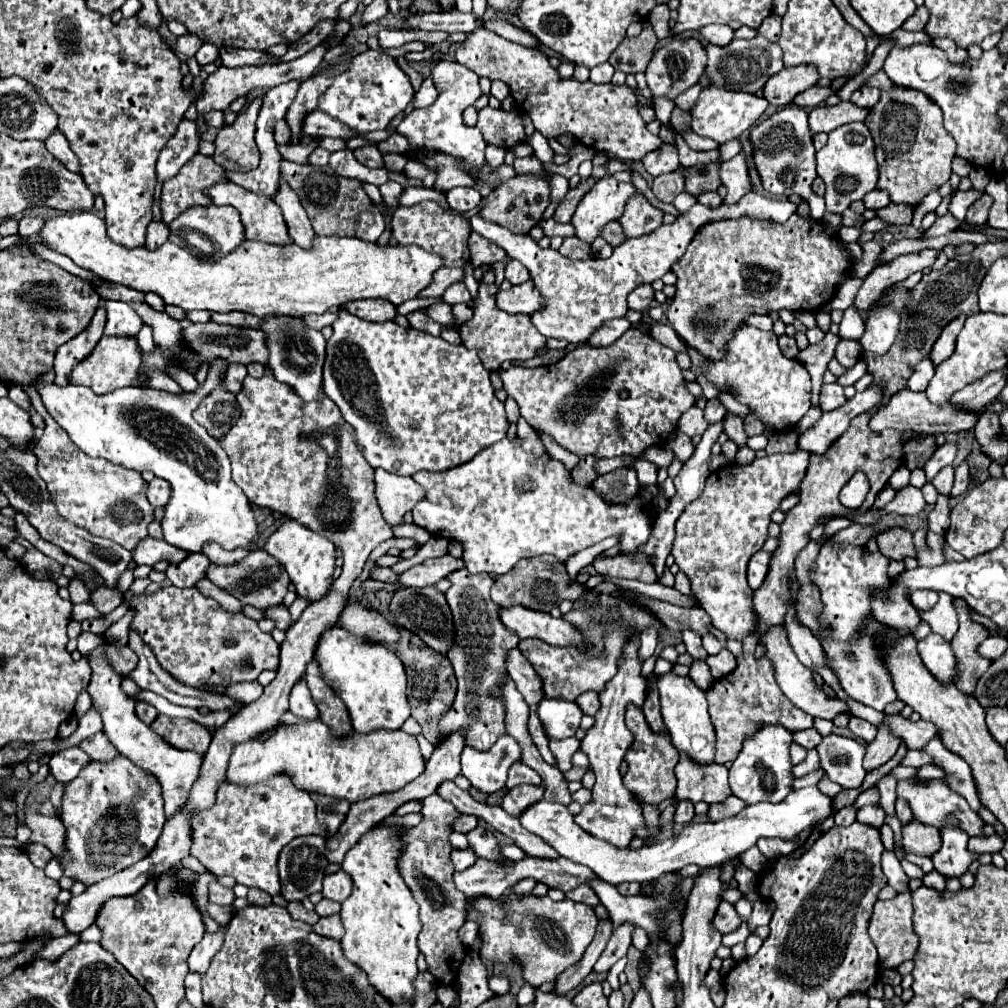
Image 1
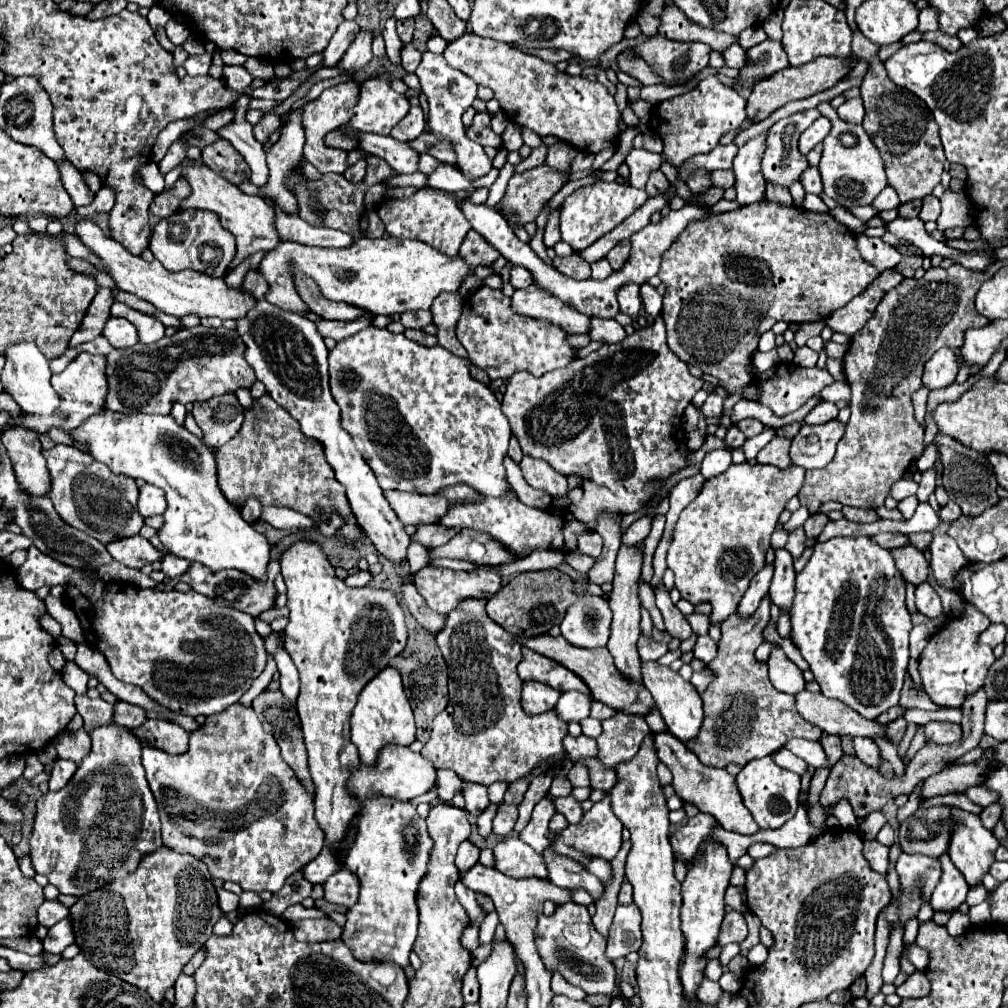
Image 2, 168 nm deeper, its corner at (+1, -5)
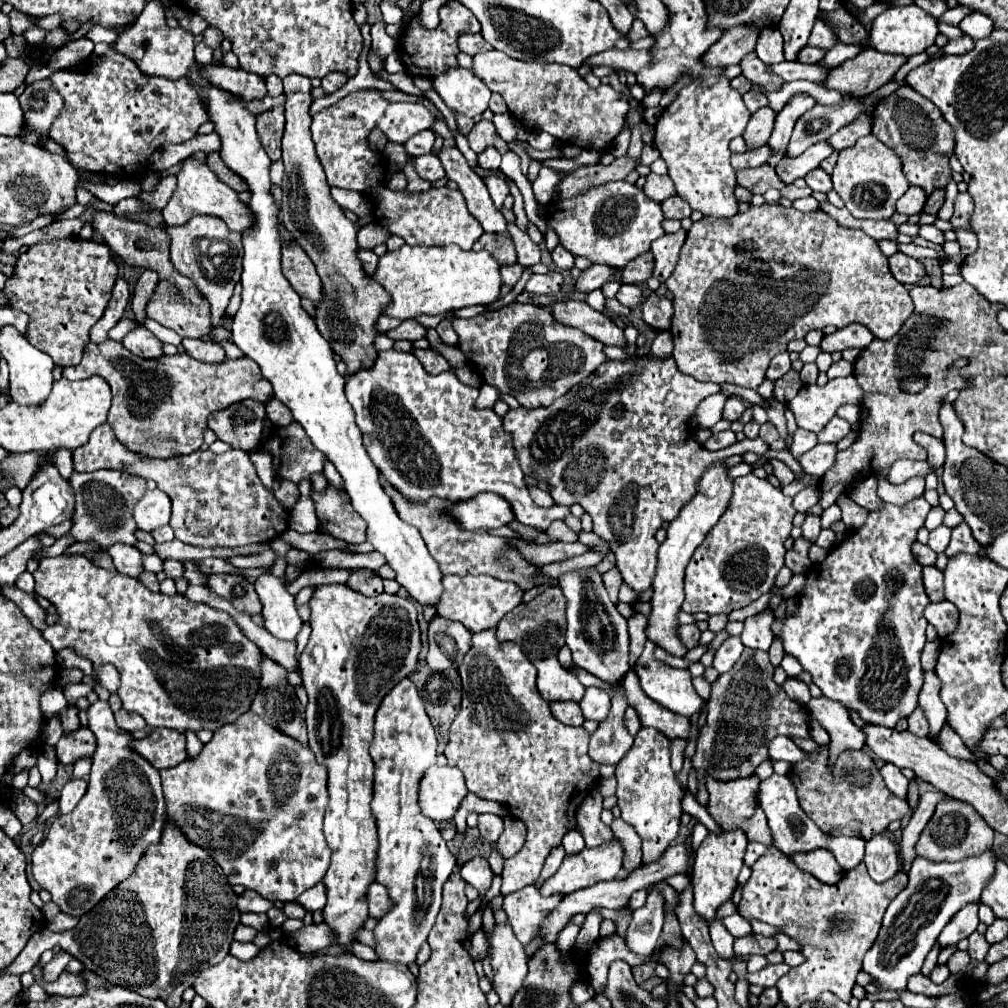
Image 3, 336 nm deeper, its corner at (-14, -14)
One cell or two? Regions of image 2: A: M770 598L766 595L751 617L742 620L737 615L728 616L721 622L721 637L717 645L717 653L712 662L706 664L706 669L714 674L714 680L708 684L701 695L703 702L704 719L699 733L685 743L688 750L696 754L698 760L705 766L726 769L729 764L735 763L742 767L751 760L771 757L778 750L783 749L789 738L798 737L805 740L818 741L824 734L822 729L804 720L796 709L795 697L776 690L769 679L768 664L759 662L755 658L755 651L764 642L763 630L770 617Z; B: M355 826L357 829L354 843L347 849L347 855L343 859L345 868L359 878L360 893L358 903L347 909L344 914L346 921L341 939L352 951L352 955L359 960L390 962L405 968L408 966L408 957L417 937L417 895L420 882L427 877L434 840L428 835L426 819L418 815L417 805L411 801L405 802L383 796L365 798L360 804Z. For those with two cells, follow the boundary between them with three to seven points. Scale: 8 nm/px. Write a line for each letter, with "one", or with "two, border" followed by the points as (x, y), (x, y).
A: one
B: one

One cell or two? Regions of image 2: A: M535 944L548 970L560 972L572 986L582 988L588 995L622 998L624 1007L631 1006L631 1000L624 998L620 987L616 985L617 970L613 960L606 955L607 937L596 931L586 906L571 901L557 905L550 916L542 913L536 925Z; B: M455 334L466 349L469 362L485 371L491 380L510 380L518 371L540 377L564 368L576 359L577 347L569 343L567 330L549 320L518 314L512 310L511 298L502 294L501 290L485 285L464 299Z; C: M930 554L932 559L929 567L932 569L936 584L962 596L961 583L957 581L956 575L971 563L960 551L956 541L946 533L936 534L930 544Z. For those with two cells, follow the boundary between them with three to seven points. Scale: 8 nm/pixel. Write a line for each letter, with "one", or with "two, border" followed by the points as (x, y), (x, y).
A: one
B: one
C: one

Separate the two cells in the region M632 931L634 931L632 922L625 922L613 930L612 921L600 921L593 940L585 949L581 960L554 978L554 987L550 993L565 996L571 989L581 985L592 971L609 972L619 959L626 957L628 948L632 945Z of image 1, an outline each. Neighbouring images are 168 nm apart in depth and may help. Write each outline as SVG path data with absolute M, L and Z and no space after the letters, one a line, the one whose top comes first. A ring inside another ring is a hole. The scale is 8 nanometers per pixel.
M600 921L590 945L585 949L581 960L570 965L564 972L554 978L554 987L551 994L565 996L571 989L581 985L582 981L593 971L597 959L605 950L612 935L612 921Z
M625 922L619 928L612 930L611 939L599 959L597 959L593 971L595 973L607 973L609 969L619 961L626 957L628 948L632 945L632 931L634 931L634 923Z

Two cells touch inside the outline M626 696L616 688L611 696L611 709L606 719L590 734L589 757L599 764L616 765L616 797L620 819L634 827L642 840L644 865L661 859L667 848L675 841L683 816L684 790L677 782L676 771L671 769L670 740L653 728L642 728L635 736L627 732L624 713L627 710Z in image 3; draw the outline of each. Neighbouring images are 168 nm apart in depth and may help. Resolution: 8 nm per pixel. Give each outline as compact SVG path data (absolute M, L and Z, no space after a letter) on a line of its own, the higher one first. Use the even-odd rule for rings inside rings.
M616 688L611 696L611 709L606 719L598 723L598 728L590 734L589 757L599 764L616 765L634 743L634 736L627 732L624 713L627 710L626 696Z
M642 728L634 736L634 743L616 764L616 797L620 819L634 827L642 840L644 865L661 859L675 841L683 816L684 790L677 782L676 771L671 769L670 740L653 728Z

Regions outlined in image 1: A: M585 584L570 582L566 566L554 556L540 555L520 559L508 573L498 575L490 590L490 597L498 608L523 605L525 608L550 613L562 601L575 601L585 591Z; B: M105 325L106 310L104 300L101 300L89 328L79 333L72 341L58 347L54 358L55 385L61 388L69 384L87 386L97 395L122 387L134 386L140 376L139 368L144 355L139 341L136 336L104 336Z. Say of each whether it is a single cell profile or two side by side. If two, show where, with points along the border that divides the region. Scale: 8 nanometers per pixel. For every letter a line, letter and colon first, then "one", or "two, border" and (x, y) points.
A: one
B: two, border (104, 336), (96, 343), (90, 355), (71, 371), (68, 377), (70, 383)

